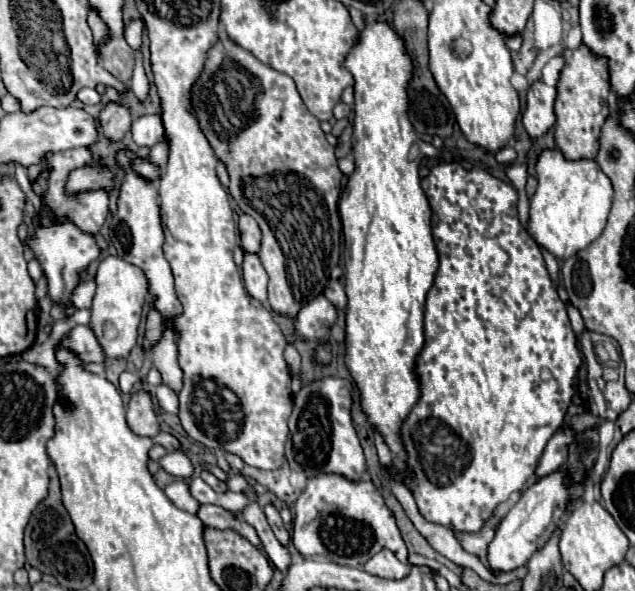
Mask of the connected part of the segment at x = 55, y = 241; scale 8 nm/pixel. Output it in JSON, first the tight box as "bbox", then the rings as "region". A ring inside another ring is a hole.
{"bbox":[25,204,101,318],"region":[[[41,204],[41,210],[35,212],[33,216],[33,226],[35,226],[35,234],[29,236],[25,240],[25,246],[31,248],[31,252],[35,254],[41,270],[43,270],[43,278],[47,280],[47,294],[49,298],[55,302],[55,304],[61,304],[63,306],[63,312],[65,312],[65,318],[73,316],[75,314],[75,306],[71,302],[71,296],[79,284],[79,278],[81,278],[81,272],[95,260],[99,258],[101,250],[93,238],[93,234],[87,234],[83,232],[79,226],[75,226],[73,222],[65,220],[61,222],[59,216],[47,206],[47,204]],[[41,218],[49,218],[49,226],[43,226]]]}

